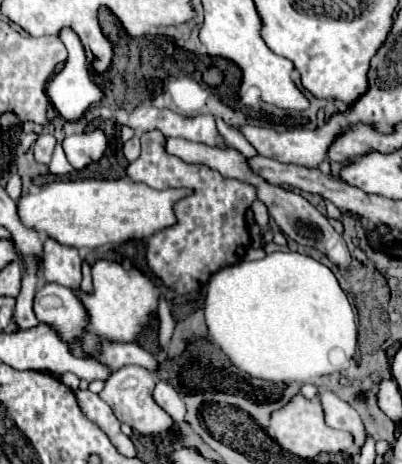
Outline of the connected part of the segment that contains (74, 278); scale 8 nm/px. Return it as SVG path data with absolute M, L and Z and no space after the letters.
M46 237L44 261L42 261L42 273L46 281L64 285L68 289L78 289L82 279L80 263L82 263L82 257L78 249L60 245L58 241Z

